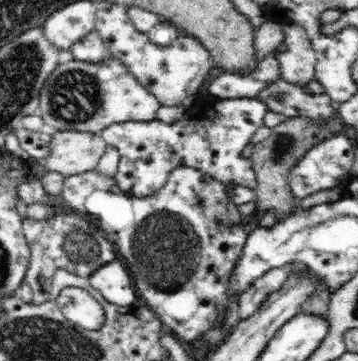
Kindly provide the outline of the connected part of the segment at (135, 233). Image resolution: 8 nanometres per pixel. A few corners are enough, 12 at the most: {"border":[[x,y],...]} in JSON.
{"border":[[178,166],[134,196],[94,169],[61,194],[106,231],[188,345],[226,309],[247,239],[222,182]]}

